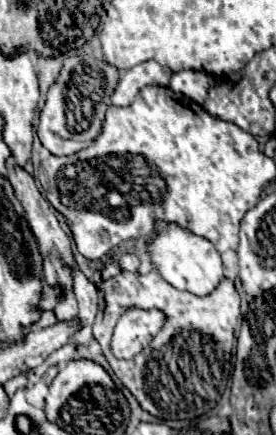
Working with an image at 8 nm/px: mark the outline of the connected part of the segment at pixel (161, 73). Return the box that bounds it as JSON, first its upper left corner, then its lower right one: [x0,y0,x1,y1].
[111,61,173,107]

